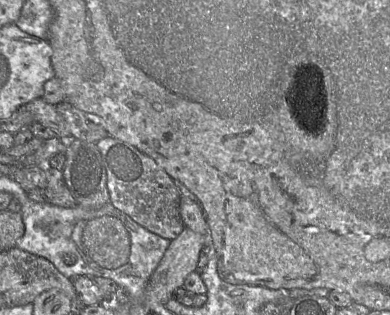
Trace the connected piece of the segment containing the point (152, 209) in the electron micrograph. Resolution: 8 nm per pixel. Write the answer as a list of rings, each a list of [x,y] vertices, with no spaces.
[[[111,136],[95,144],[106,172],[110,203],[148,231],[174,240],[184,229],[179,212],[181,196],[174,180],[151,157],[131,144]]]

